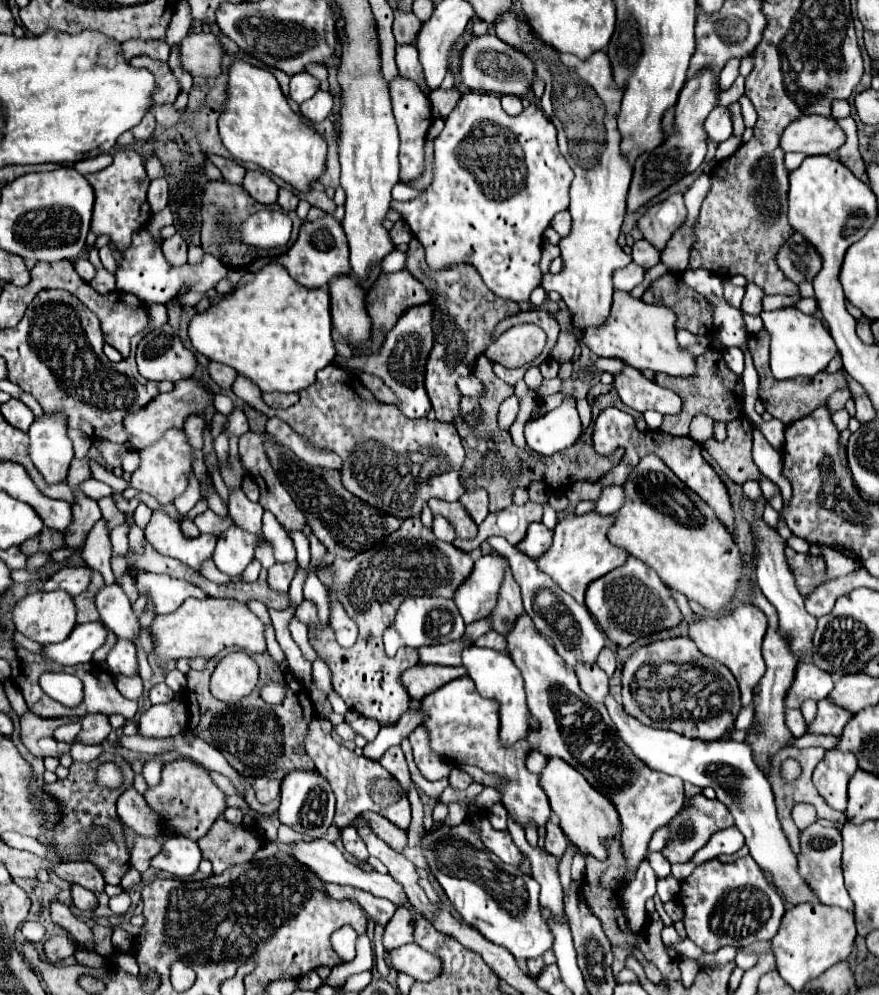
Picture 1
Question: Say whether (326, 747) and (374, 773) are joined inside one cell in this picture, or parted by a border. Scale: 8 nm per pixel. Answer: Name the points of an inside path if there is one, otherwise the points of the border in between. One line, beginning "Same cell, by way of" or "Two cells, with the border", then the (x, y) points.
Same cell, by way of (369, 773)

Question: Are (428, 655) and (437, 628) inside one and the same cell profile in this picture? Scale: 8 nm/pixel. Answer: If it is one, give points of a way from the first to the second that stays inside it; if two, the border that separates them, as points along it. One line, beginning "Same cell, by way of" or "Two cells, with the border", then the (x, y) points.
Two cells, with the border (418, 648), (423, 646), (451, 643), (452, 641), (459, 641), (461, 638), (463, 638)

